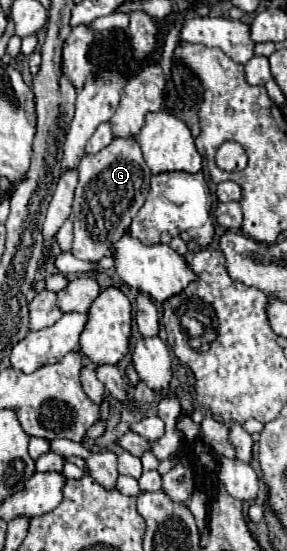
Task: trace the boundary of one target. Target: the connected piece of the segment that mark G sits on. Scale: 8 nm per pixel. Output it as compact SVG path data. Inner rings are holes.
M113 138L113 142L97 152L85 154L79 164L79 184L73 200L73 256L85 262L97 262L109 256L109 246L117 242L137 216L149 194L151 170L141 156L141 148L135 138Z

